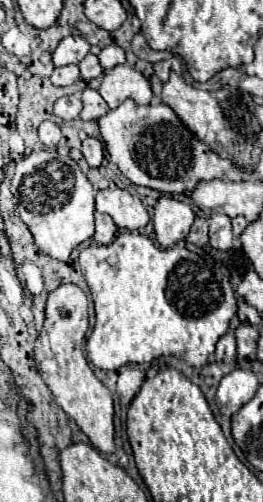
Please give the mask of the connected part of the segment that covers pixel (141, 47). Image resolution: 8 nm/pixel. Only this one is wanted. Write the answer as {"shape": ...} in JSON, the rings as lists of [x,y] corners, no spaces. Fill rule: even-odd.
{"shape":[[[136,33],[136,35],[134,35],[134,39],[132,39],[132,51],[134,51],[136,57],[140,57],[140,59],[144,59],[144,61],[150,61],[150,63],[162,61],[162,59],[166,59],[166,57],[172,55],[172,53],[160,53],[160,51],[150,49],[142,33]]]}

